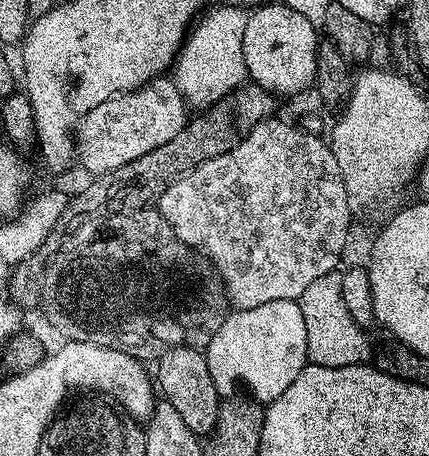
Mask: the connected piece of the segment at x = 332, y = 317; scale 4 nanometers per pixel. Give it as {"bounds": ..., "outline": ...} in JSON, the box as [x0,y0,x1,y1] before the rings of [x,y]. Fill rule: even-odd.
{"bounds":[300,271,372,367],"outline":[[[335,271],[316,279],[304,291],[300,298],[300,304],[304,311],[304,323],[310,330],[310,352],[308,361],[311,365],[320,367],[352,367],[353,365],[364,365],[371,360],[372,345],[366,338],[364,330],[358,326],[356,318],[350,314],[346,306],[346,297],[342,294],[341,272]]]}

